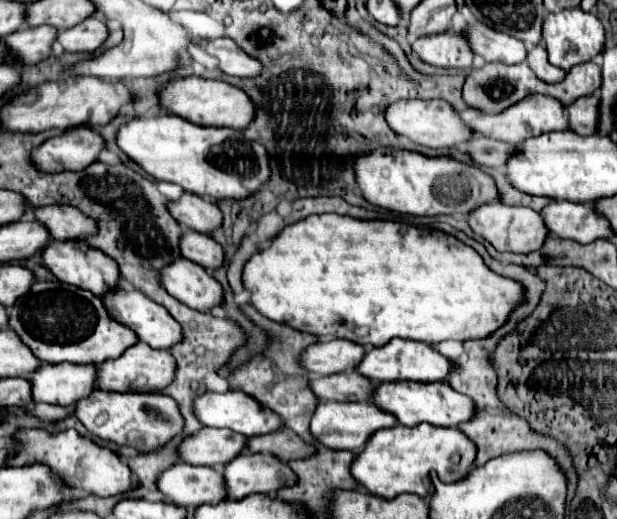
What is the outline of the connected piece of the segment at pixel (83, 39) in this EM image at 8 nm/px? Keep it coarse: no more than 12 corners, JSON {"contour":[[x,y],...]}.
{"contour":[[90,17],[58,33],[64,51],[94,53],[108,39],[106,23]]}

